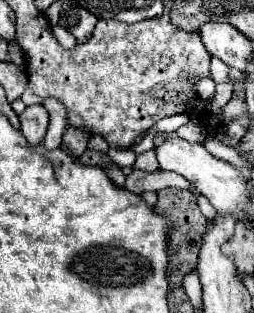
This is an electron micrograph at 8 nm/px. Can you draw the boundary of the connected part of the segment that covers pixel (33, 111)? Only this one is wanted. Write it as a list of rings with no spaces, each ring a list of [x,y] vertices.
[[[41,104],[27,106],[19,118],[21,118],[21,132],[25,134],[25,138],[31,144],[39,144],[45,138],[49,126],[49,112],[45,110],[45,106]]]

